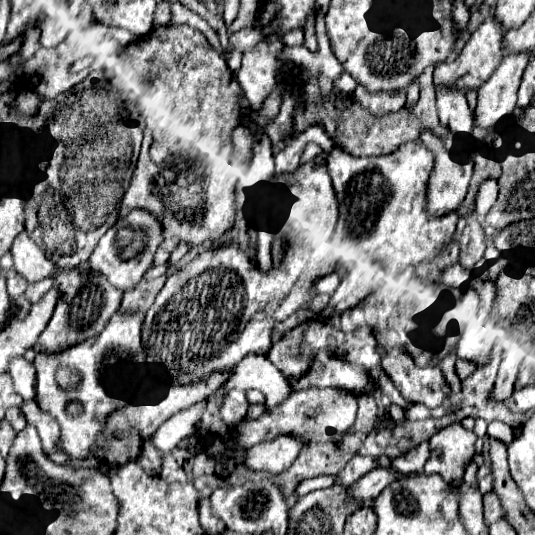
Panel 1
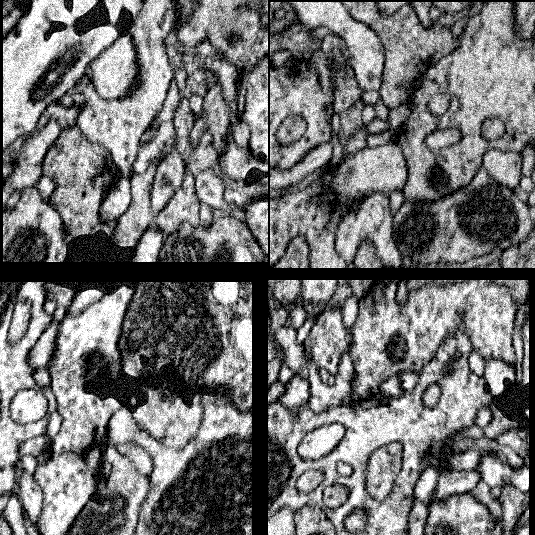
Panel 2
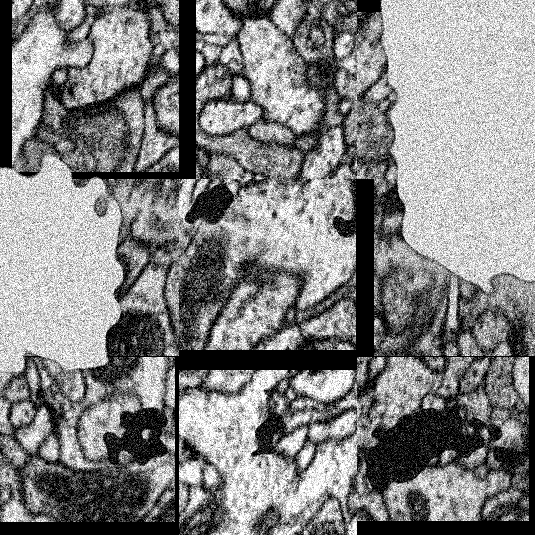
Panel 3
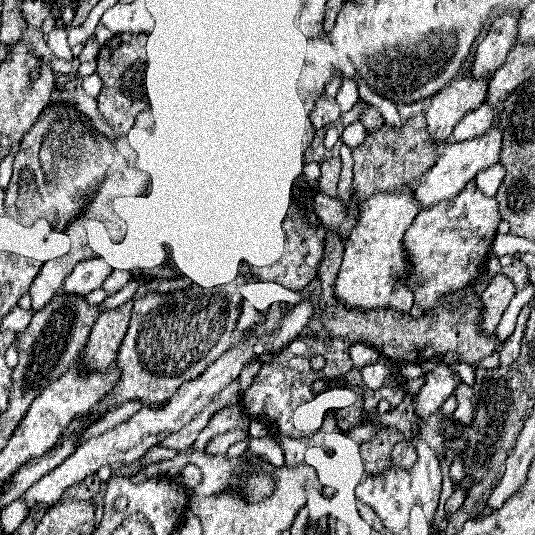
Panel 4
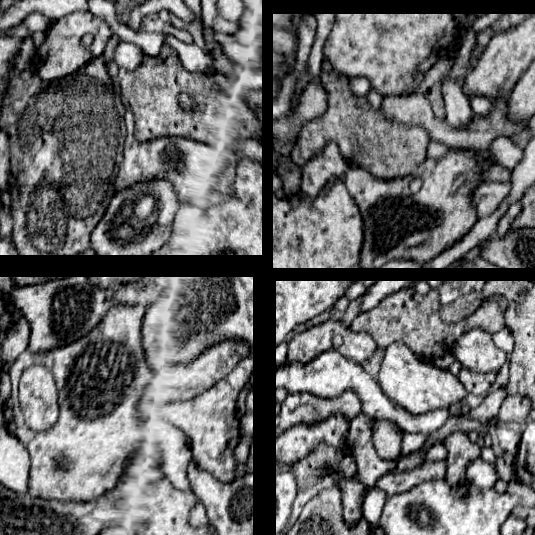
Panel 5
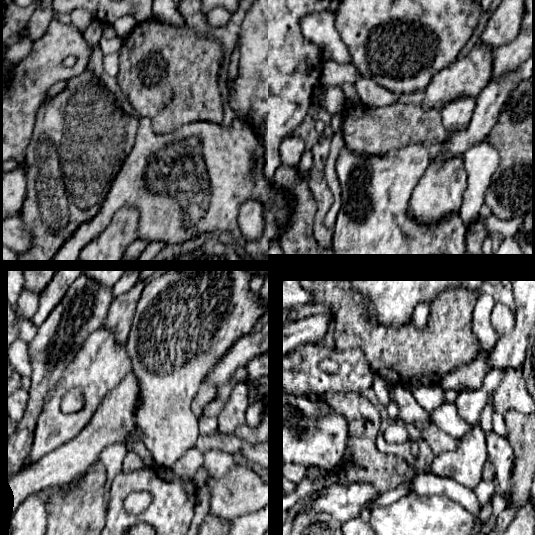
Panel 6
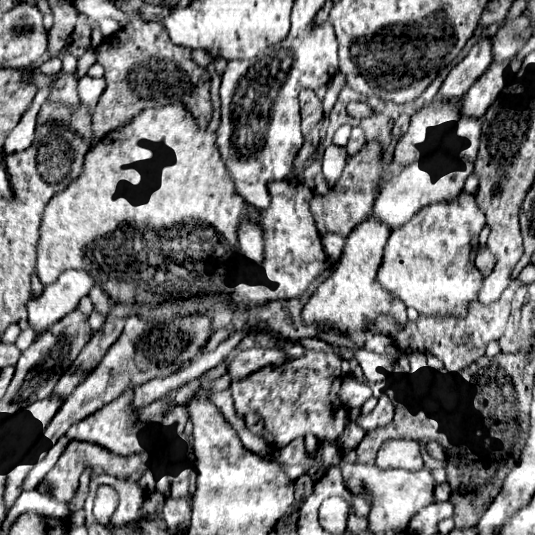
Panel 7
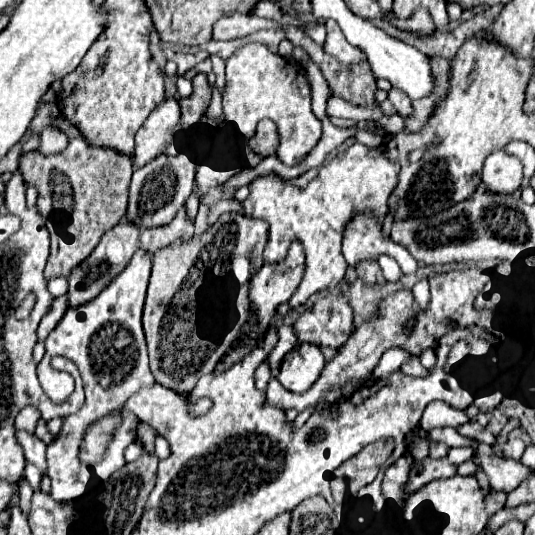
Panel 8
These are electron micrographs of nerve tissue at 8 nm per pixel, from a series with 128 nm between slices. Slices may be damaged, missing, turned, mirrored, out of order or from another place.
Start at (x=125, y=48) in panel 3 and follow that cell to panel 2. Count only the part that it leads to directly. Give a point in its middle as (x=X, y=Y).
(x=116, y=125)

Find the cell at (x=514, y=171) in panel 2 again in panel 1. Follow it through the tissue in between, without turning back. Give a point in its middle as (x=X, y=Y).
(x=447, y=189)

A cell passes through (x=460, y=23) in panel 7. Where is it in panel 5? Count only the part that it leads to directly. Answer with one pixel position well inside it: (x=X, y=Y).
(x=384, y=29)

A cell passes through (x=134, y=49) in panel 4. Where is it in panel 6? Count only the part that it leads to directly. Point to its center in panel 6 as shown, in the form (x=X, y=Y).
(x=188, y=65)

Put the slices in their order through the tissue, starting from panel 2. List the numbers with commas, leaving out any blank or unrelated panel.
2, 8, 3, 5, 1, 6, 4, 7

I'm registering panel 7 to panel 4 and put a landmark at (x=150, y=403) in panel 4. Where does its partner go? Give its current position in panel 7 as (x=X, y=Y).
(x=145, y=407)

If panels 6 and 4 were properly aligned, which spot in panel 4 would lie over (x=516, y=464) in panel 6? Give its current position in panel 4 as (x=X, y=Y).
(x=500, y=433)

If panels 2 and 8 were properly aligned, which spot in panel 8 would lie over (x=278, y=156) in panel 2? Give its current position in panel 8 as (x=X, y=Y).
(x=278, y=153)

